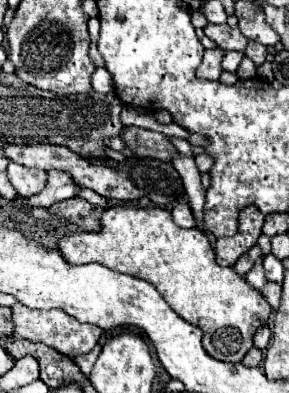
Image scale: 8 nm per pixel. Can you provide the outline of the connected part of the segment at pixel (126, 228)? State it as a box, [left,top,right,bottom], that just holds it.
[58,203,272,362]

